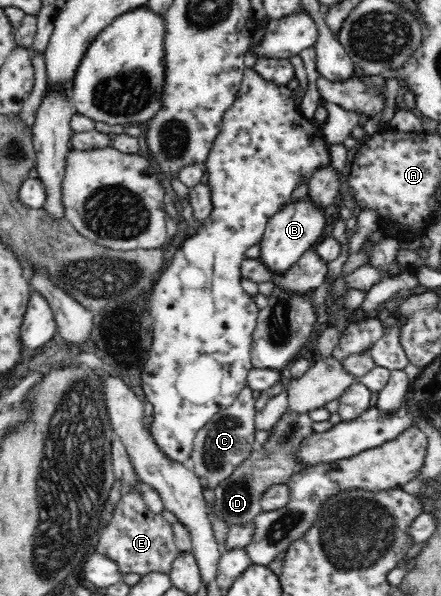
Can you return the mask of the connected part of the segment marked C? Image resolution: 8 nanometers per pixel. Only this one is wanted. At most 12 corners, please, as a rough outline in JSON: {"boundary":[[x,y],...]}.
{"boundary":[[252,389],[195,435],[190,467],[213,491],[254,451]]}

